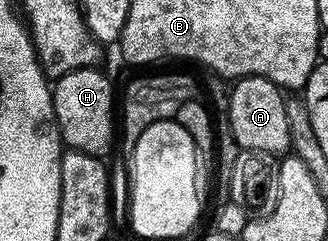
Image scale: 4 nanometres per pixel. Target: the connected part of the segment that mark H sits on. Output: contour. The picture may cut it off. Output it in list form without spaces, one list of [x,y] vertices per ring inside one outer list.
[[[96,66],[79,68],[59,77],[52,88],[52,105],[61,141],[71,151],[103,157],[104,151],[112,144],[114,100],[112,104],[111,82],[98,69]]]

